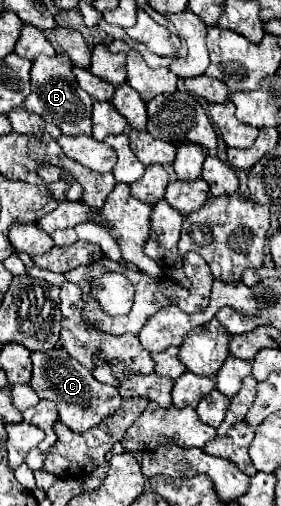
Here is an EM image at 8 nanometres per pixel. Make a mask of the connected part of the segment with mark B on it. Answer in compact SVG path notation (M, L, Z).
M38 56L30 70L30 84L32 92L24 102L24 108L28 112L34 112L46 122L56 124L66 136L92 136L92 98L76 84L68 56Z

